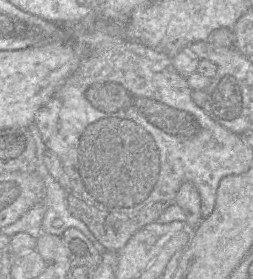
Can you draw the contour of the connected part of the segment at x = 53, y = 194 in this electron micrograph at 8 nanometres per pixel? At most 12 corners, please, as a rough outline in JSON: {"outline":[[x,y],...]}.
{"outline":[[43,161],[36,173],[43,179],[47,206],[42,233],[62,236],[54,219],[65,214],[67,191],[48,173]]}

